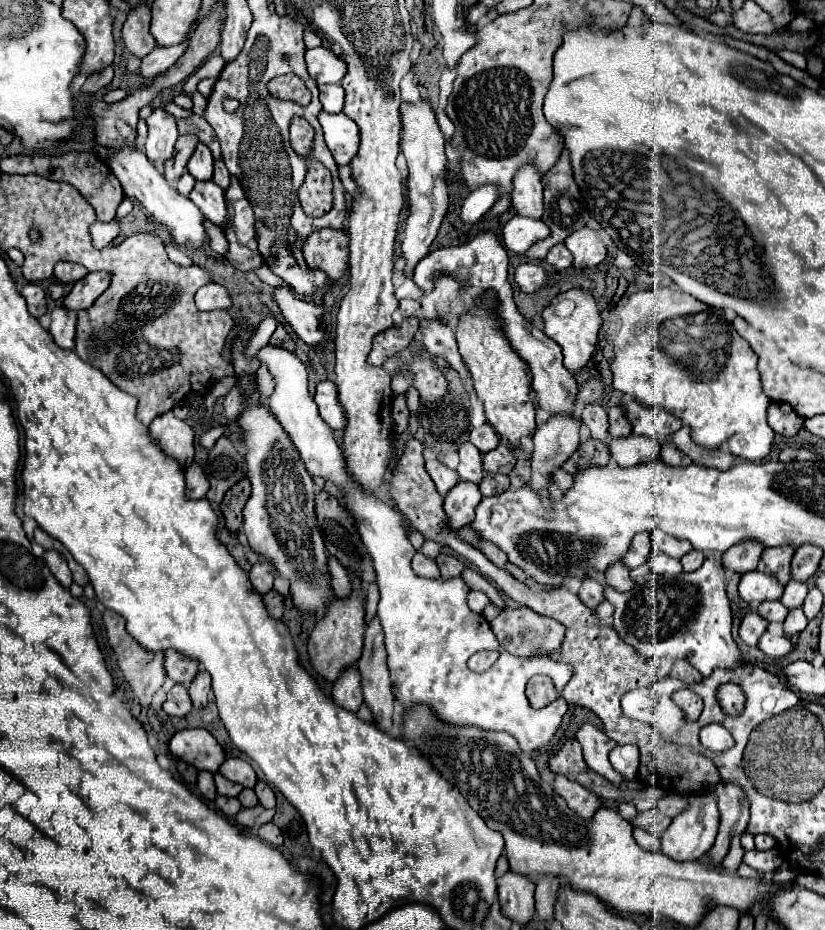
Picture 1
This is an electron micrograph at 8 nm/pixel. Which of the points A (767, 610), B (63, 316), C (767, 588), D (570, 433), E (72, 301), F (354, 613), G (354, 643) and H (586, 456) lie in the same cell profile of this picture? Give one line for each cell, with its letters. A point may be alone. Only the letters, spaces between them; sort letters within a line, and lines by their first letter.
A
B
C
D
E
F G
H

